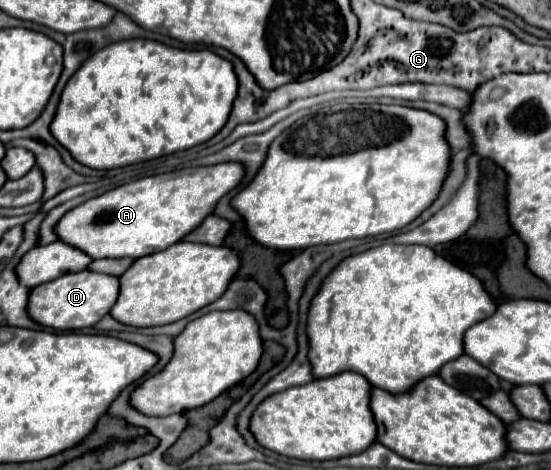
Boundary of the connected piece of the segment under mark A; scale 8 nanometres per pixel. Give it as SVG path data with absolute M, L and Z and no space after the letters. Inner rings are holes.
M219 163L211 167L177 169L163 175L143 177L115 187L99 197L87 199L67 211L55 225L59 241L89 253L91 259L131 257L139 259L181 241L215 207L215 203L235 189L243 179L239 163Z

